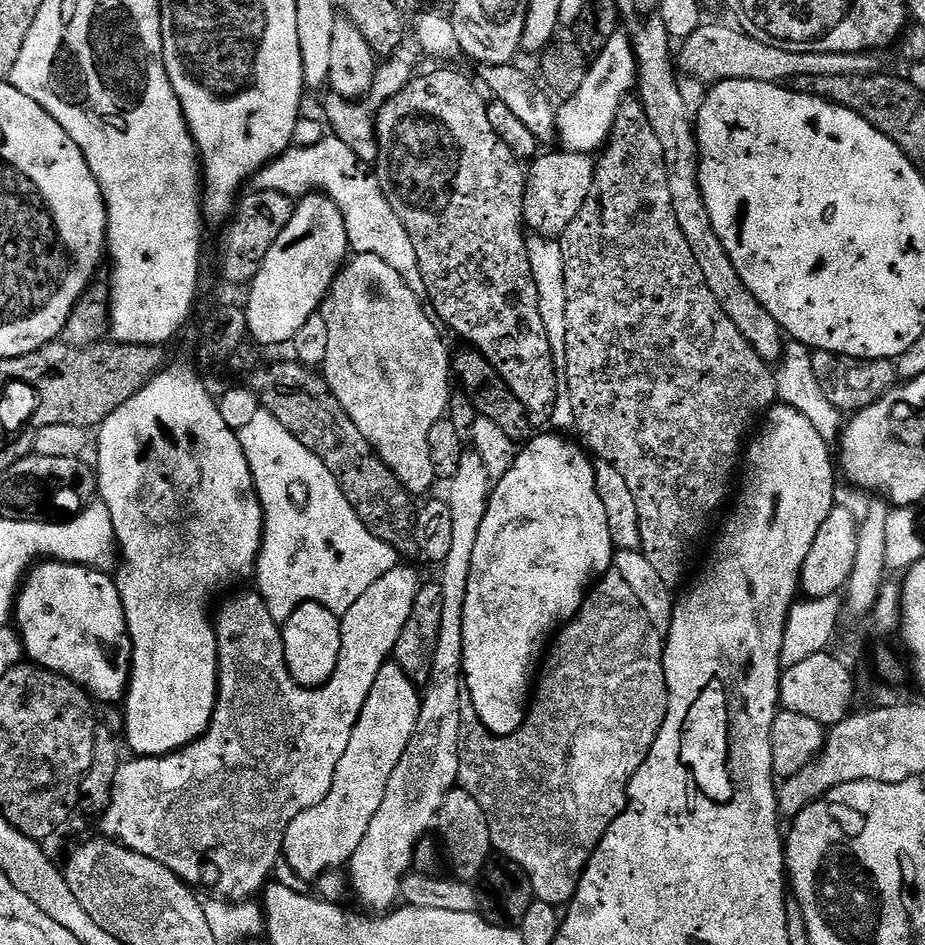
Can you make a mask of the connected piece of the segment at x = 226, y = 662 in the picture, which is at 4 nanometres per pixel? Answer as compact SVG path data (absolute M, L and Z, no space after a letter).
M397 566L394 570L382 574L382 578L378 578L378 582L374 582L374 586L370 586L370 590L366 590L366 594L362 594L362 598L358 598L358 602L354 602L350 610L342 613L340 622L342 650L338 658L338 666L331 680L323 688L301 688L293 685L292 675L288 672L284 657L284 637L280 634L272 636L272 627L277 627L278 622L270 614L259 591L240 592L237 596L230 597L221 606L220 616L218 608L218 615L214 620L220 679L216 690L216 709L212 721L208 723L208 731L198 737L194 743L187 744L179 752L171 752L169 756L141 756L132 758L129 764L128 761L121 763L118 774L114 778L112 802L99 821L100 828L104 831L101 833L107 834L116 843L129 848L131 852L137 852L146 858L154 858L154 862L166 866L166 870L173 872L193 889L213 888L216 891L213 893L225 902L248 902L259 897L269 883L268 875L275 870L276 863L278 865L281 863L284 835L290 822L294 822L298 814L310 810L310 806L321 804L326 794L330 794L330 786L334 782L334 770L338 770L338 762L342 762L342 754L346 754L346 746L350 746L350 734L354 734L354 726L362 714L362 706L366 706L366 698L370 698L370 686L374 686L374 678L378 678L378 670L382 670L382 666L389 663L390 657L395 653L398 638L402 638L402 630L410 618L410 610L414 610L414 598L418 598L421 583L422 577L414 569Z

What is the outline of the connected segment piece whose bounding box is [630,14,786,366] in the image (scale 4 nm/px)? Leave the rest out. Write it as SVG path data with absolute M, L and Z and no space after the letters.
M652 14L645 24L633 26L630 47L636 57L638 99L646 118L650 118L650 127L654 129L666 158L666 182L670 185L670 202L674 202L678 226L682 226L682 234L686 242L690 242L690 250L706 277L710 291L714 293L714 298L718 298L722 310L726 310L726 318L738 326L742 338L754 346L758 358L764 359L769 366L779 365L784 355L786 333L778 322L774 322L774 314L770 314L770 310L766 310L766 306L762 306L762 302L746 290L746 282L742 282L738 270L734 270L734 262L730 262L730 254L726 254L726 246L722 246L722 238L714 234L714 222L710 222L710 210L706 210L700 189L700 143L696 140L694 116L687 112L682 102L674 48L672 52L674 41L659 14Z

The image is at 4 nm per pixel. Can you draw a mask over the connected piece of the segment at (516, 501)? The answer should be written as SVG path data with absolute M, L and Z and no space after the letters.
M544 434L533 435L532 439L519 449L516 465L512 467L510 474L495 481L491 489L486 518L482 518L482 530L478 530L478 542L474 545L474 562L470 566L470 582L466 586L466 606L462 614L464 623L462 626L462 642L464 643L462 684L474 702L474 710L478 710L478 718L484 723L485 730L493 736L505 736L509 732L517 732L520 729L522 715L526 710L526 701L530 696L528 679L531 676L533 679L534 669L545 655L546 645L550 640L547 632L551 633L567 624L569 620L573 620L580 607L584 605L584 597L593 587L594 581L613 571L614 568L614 545L610 538L610 522L606 522L606 506L602 506L602 498L598 498L596 469L589 453L579 443L571 444L570 441L563 440L560 436L540 435Z

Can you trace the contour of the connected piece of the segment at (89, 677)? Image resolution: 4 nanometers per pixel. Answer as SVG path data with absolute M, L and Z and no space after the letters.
M59 560L37 563L27 573L17 595L14 620L31 663L70 678L101 705L119 705L125 699L128 681L132 679L132 639L122 598L109 573L97 572L95 568L85 568L82 564L61 564Z

